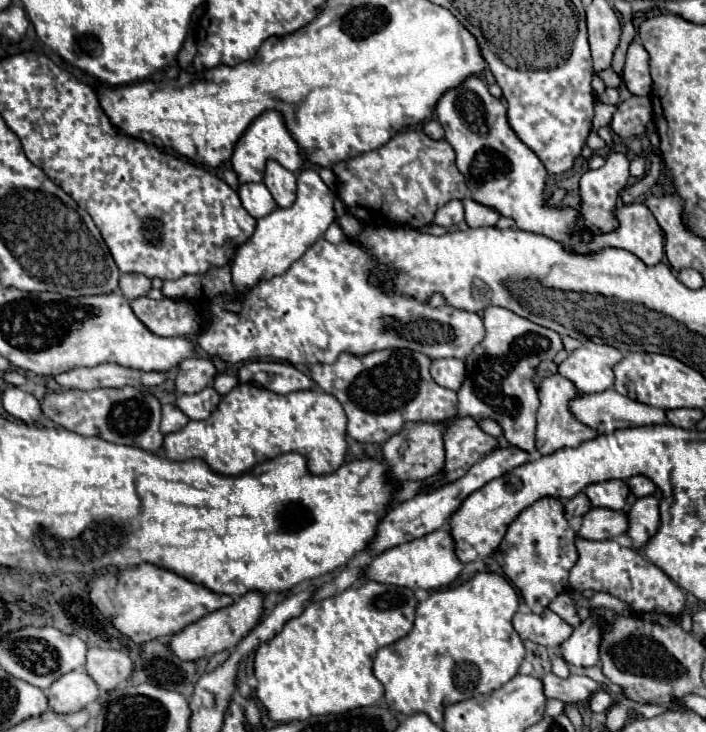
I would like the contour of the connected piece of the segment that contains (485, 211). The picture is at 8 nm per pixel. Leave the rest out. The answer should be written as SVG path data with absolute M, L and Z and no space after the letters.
M473 198L463 200L465 204L465 222L469 228L477 228L477 226L495 226L497 220L501 218L501 214L495 208L489 208L481 202L475 202Z

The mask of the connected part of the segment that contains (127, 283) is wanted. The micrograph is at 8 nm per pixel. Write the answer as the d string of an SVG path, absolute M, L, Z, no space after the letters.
M123 274L119 288L127 300L135 300L147 296L151 290L151 280L143 274Z

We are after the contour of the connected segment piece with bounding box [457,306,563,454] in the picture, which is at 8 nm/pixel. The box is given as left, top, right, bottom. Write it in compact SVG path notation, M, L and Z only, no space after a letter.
M497 306L485 308L483 322L485 322L487 334L485 334L483 342L479 346L475 346L473 354L469 354L469 358L465 358L467 376L465 376L463 386L457 392L457 396L459 396L457 416L459 418L471 416L473 420L491 418L503 428L503 434L505 434L509 444L533 454L535 452L535 414L537 414L537 408L539 408L537 390L533 386L533 372L535 372L535 366L541 360L553 360L553 356L559 350L563 350L561 336L557 332L549 330L549 328L543 328L535 322L529 322L529 320L513 314L507 308L497 308Z

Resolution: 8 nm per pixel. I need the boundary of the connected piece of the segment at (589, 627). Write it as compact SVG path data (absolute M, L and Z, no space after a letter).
M589 616L573 630L571 638L561 644L561 656L575 666L599 664L599 646L603 638L603 622L599 616Z

